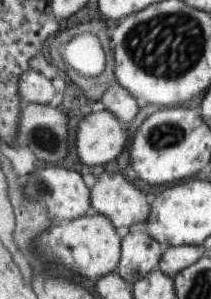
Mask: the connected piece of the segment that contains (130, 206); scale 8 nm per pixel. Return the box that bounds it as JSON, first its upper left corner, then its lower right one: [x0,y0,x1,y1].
[91,174,151,229]

